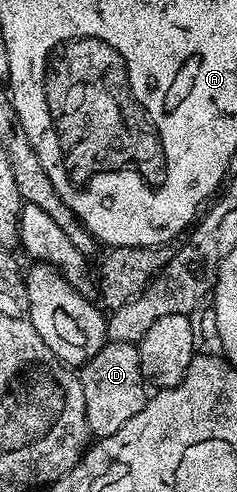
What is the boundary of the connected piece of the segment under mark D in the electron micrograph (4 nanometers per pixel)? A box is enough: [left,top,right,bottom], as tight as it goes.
[80,343,148,437]

